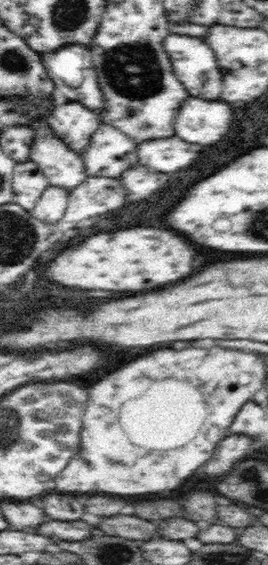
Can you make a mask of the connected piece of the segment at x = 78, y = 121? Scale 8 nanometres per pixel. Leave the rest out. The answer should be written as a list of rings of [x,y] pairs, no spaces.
[[[59,101],[44,120],[57,138],[60,138],[73,152],[81,154],[91,136],[101,126],[99,113],[93,112],[79,102]]]

